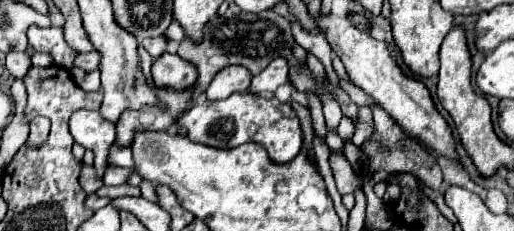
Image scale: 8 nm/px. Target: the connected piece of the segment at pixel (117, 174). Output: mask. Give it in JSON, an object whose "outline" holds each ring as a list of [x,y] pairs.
{"outline":[[[106,167],[106,173],[104,173],[104,185],[122,185],[122,183],[128,183],[128,177],[132,175],[132,169],[126,169],[126,167]]]}

